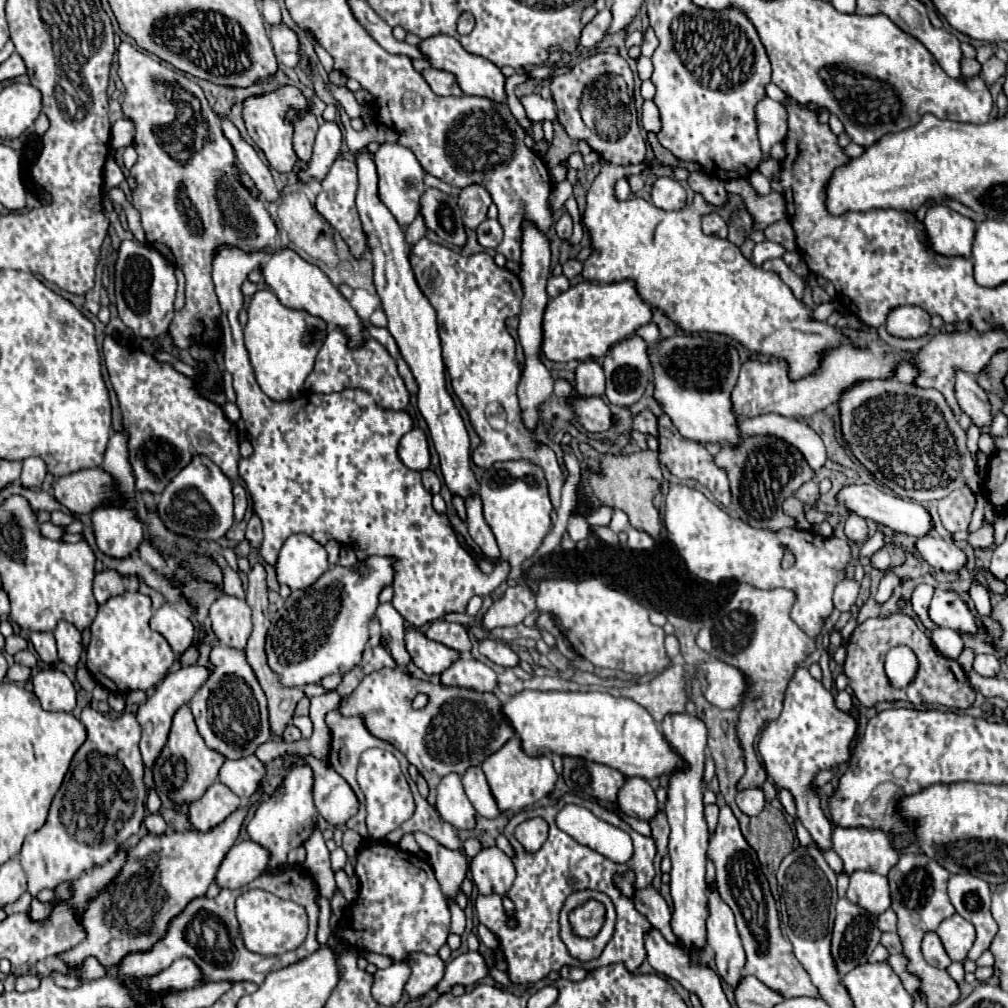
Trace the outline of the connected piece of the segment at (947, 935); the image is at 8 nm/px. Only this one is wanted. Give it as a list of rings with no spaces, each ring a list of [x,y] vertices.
[[[953,914],[941,926],[935,930],[953,962],[963,962],[967,958],[967,952],[973,946],[975,940],[975,928],[971,922],[961,918],[959,914]]]

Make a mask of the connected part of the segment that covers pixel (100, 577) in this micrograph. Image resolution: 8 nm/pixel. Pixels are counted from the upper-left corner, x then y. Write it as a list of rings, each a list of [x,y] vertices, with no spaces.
[[[103,570],[103,572],[95,574],[93,596],[95,596],[97,604],[105,604],[111,596],[117,596],[123,592],[125,592],[123,578],[115,570]]]

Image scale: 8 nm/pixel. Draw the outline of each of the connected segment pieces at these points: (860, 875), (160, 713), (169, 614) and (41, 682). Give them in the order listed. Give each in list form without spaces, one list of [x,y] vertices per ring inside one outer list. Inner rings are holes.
[[[853,872],[849,874],[847,898],[853,904],[879,916],[891,906],[889,880],[877,872]]]
[[[191,664],[191,666],[183,666],[179,668],[177,672],[171,672],[167,674],[167,678],[155,688],[153,696],[139,706],[137,710],[137,722],[141,724],[141,730],[143,730],[143,736],[141,736],[141,754],[143,754],[143,762],[155,762],[155,758],[159,756],[159,752],[163,750],[165,742],[167,742],[167,734],[169,734],[169,728],[171,728],[171,720],[173,720],[173,714],[191,700],[191,696],[203,686],[205,678],[209,678],[211,670],[205,668],[205,666],[199,666],[199,664]]]
[[[163,604],[153,614],[149,626],[151,630],[159,632],[177,654],[185,652],[195,640],[195,626],[189,622],[189,618],[185,618],[183,614],[179,614],[175,608],[167,604]]]
[[[59,668],[41,670],[37,676],[33,676],[33,686],[35,686],[33,692],[39,698],[43,710],[73,712],[75,688]]]

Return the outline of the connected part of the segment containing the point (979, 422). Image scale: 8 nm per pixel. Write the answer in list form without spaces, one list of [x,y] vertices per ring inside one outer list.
[[[957,372],[955,376],[955,392],[961,410],[971,418],[971,422],[979,428],[991,426],[993,414],[991,404],[985,390],[977,384],[977,380],[965,372]]]

